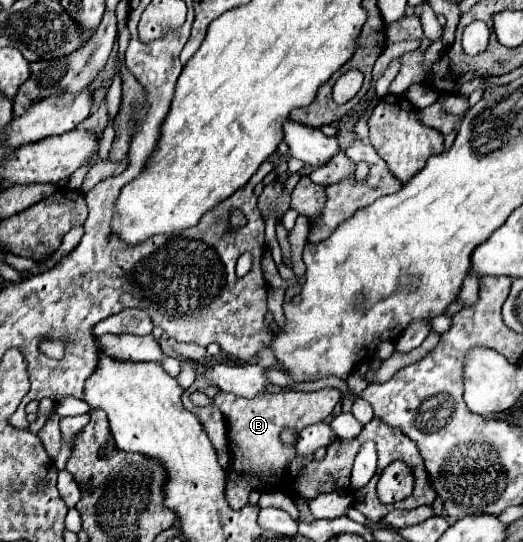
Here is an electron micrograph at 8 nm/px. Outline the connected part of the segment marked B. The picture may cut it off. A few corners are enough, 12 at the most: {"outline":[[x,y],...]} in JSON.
{"outline":[[327,387],[243,399],[191,393],[227,423],[231,509],[265,491],[295,459],[283,429],[325,421],[341,400]]}

